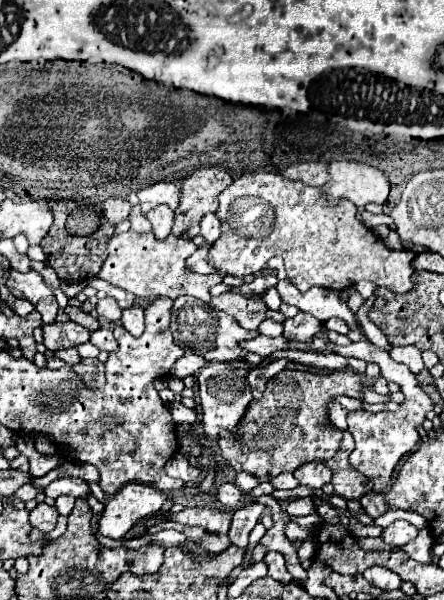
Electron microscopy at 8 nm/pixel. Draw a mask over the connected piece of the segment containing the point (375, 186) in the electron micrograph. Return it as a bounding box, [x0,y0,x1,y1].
[322,161,390,207]

